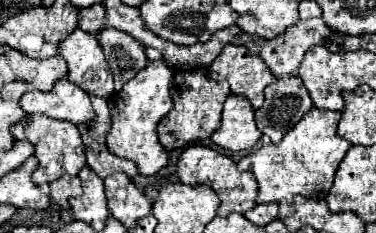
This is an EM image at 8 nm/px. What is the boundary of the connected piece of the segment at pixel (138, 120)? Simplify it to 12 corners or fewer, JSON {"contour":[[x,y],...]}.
{"contour":[[149,60],[109,98],[107,148],[153,176],[169,162],[157,124],[173,70]]}

